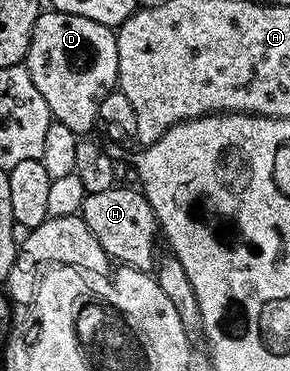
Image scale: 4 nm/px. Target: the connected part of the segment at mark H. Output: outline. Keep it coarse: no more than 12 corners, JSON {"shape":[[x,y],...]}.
{"shape":[[138,188],[86,194],[81,216],[112,262],[151,273],[159,220]]}

